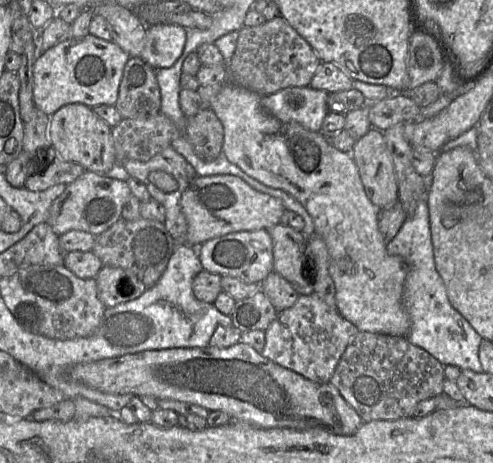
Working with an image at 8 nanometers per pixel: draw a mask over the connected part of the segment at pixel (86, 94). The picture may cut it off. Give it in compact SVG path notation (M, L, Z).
M92 35L69 38L43 52L33 66L33 103L48 116L61 107L80 103L90 108L97 105L113 106L125 64L129 56L112 41Z

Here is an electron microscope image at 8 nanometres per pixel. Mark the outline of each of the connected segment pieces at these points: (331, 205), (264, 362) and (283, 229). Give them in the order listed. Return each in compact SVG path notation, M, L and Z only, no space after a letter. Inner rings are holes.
M224 83L221 86L220 91L208 106L208 108L215 113L223 126L224 138L221 152L225 154L229 162L238 166L250 177L256 179L268 187L283 190L293 196L310 214L315 226L315 233L317 233L324 240L328 249L330 256L329 274L335 285L336 309L340 315L355 325L360 332L363 331L389 336L406 337L410 330L410 319L403 306L402 297L404 283L408 273L408 266L400 256L389 255L387 253L387 243L385 242L384 237L380 233L378 227L379 213L381 210L375 206L367 197L360 178L358 167L351 154L344 153L336 149L330 143L330 140L323 136L320 132L311 132L296 122L282 122L278 120L262 107L261 101L262 96L243 87L231 83Z
M239 341L233 346L227 348L217 348L207 345L203 348L168 348L160 350L144 350L137 353L125 354L113 358L105 358L94 362L78 363L70 368L70 375L72 378L82 381L87 386L94 388L98 391L111 394L131 394L133 396L153 396L156 399L170 399L187 403L196 404L204 407L209 411L222 411L228 414L232 421L244 422L261 428L291 428L297 430L306 430L311 428L325 429L336 435L351 435L355 433L359 427L364 423L359 414L351 407L347 401L342 397L338 389L330 382L319 383L311 381L304 376L284 368L275 362L263 357L250 345Z
M281 222L266 230L273 240L274 272L285 278L299 295L315 293L304 234Z

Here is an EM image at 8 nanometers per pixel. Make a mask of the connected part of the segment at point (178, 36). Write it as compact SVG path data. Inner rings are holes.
M156 24L146 28L141 58L154 69L173 66L181 57L187 31L172 24Z

